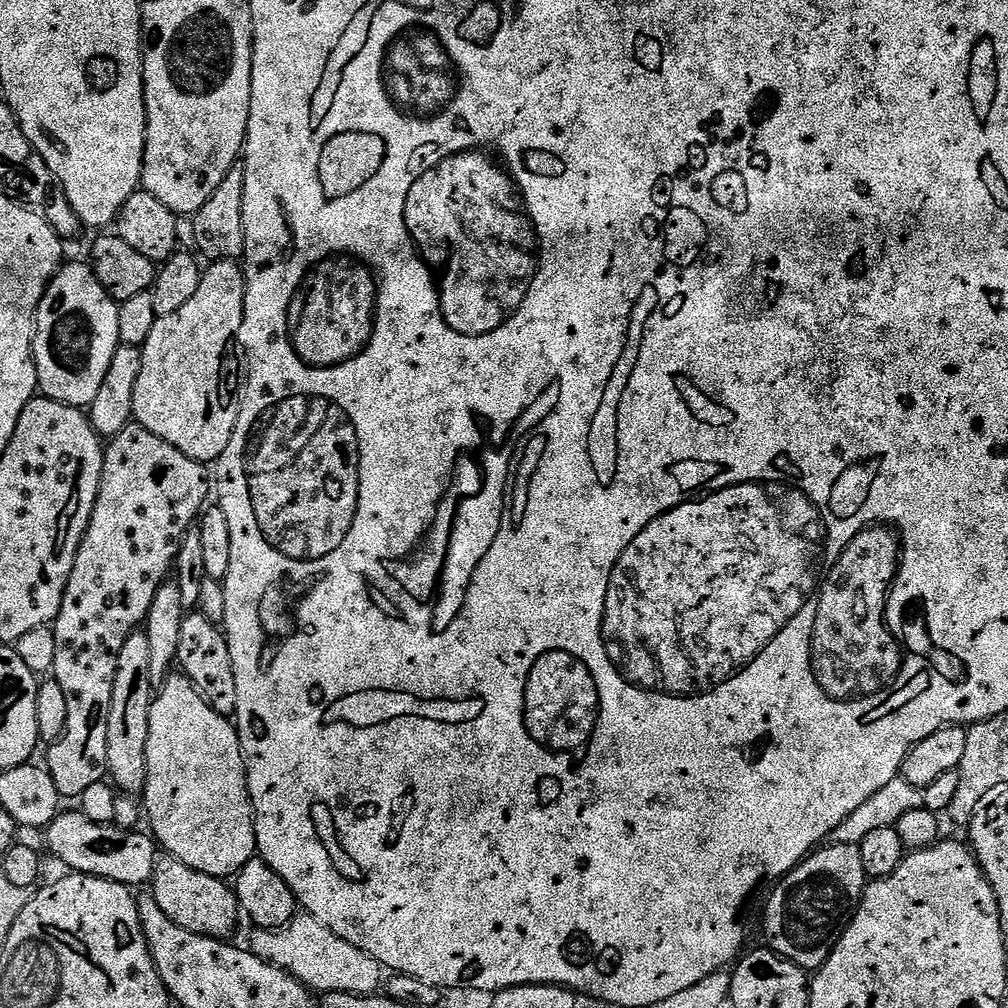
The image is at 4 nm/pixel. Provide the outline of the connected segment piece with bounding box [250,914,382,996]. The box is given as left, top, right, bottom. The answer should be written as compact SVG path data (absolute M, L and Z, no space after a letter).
M297 914L284 928L276 931L256 930L253 933L250 951L258 958L276 964L283 972L289 972L313 993L352 992L356 996L369 996L381 987L382 965L358 946L335 936L313 916Z

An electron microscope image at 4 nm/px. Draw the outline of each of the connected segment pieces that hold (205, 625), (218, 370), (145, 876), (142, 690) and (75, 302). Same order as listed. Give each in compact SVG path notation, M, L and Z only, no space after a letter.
M199 610L189 611L182 622L182 631L178 634L176 664L184 667L181 668L183 675L190 678L190 682L196 687L198 694L202 694L202 698L211 708L218 710L218 714L223 716L235 717L238 706L238 686L234 686L234 666L230 658L228 637L224 635L220 624L210 622L210 618L203 616Z
M217 260L209 263L203 269L198 291L190 302L174 310L174 314L157 316L154 330L150 330L150 338L146 338L142 346L142 374L138 374L138 386L134 386L132 399L135 423L205 466L219 461L226 446L230 446L230 438L238 422L242 399L242 364L238 356L236 361L232 344L234 348L234 341L240 335L245 294L244 269L237 261Z
M64 810L52 819L46 829L46 848L68 867L65 869L81 876L101 876L119 884L137 886L147 885L156 873L158 845L147 831L125 830L117 828L115 823L90 822L79 810Z
M143 630L132 632L118 654L118 670L112 683L110 726L106 730L108 776L121 793L143 793L148 781L146 742L150 734L150 710L154 699L154 685L150 678L150 642Z
M65 263L50 282L36 315L36 337L32 343L32 357L36 363L36 383L39 391L49 400L69 404L71 408L87 409L98 398L102 378L110 370L110 358L120 347L118 314L120 304L98 282L91 263Z

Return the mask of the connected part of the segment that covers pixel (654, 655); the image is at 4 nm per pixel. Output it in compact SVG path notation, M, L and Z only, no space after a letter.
M781 482L735 484L732 488L724 487L718 492L708 492L699 498L689 499L662 513L657 520L651 520L638 534L638 538L634 538L634 542L626 546L610 574L610 586L604 607L604 645L613 666L618 668L631 684L637 684L647 692L664 692L668 696L694 696L712 691L717 684L750 663L788 625L790 618L802 611L818 583L824 528L817 505L812 505L804 496L807 495L801 489Z

